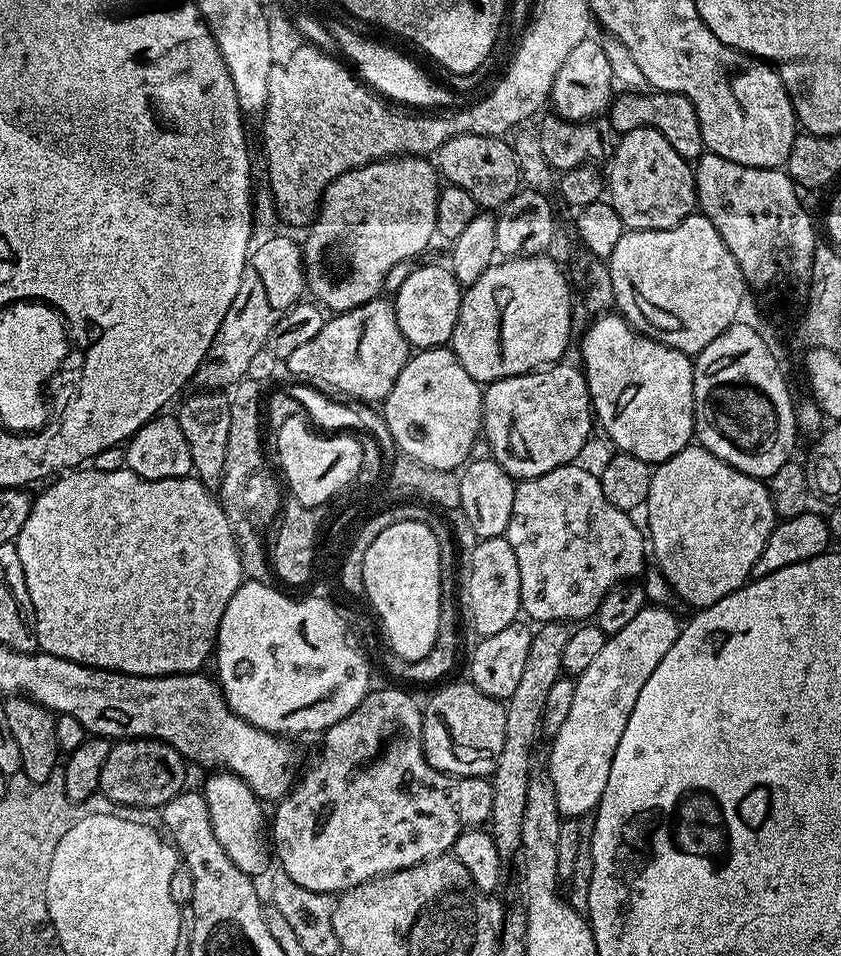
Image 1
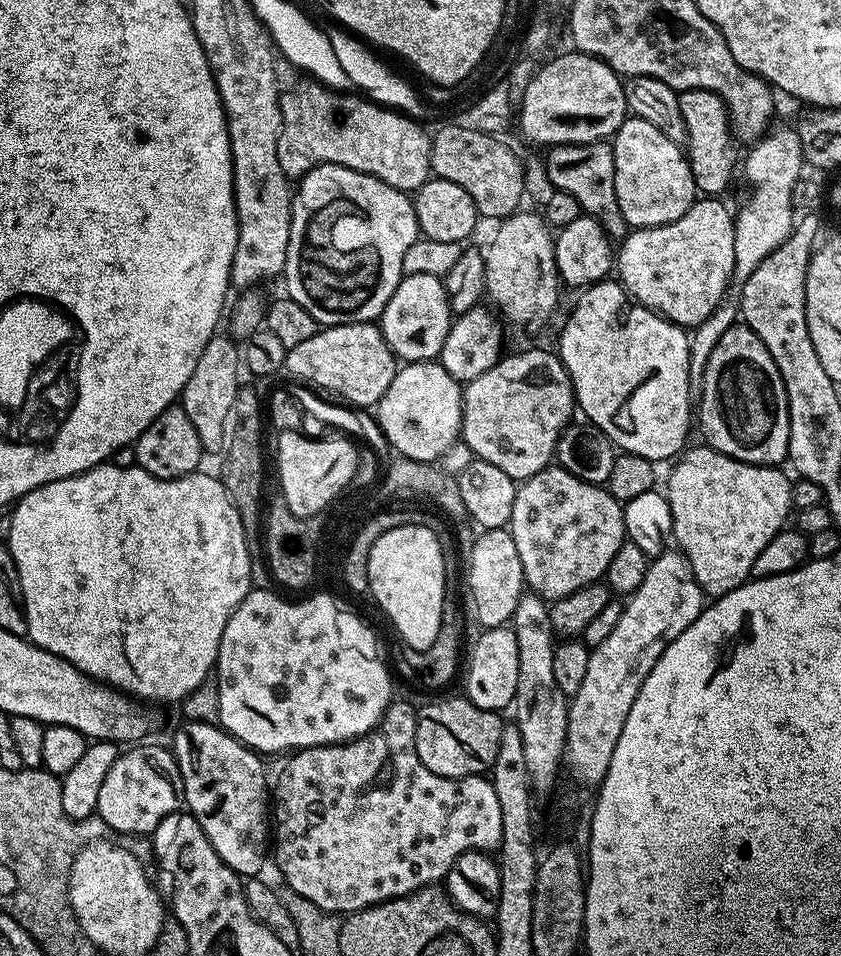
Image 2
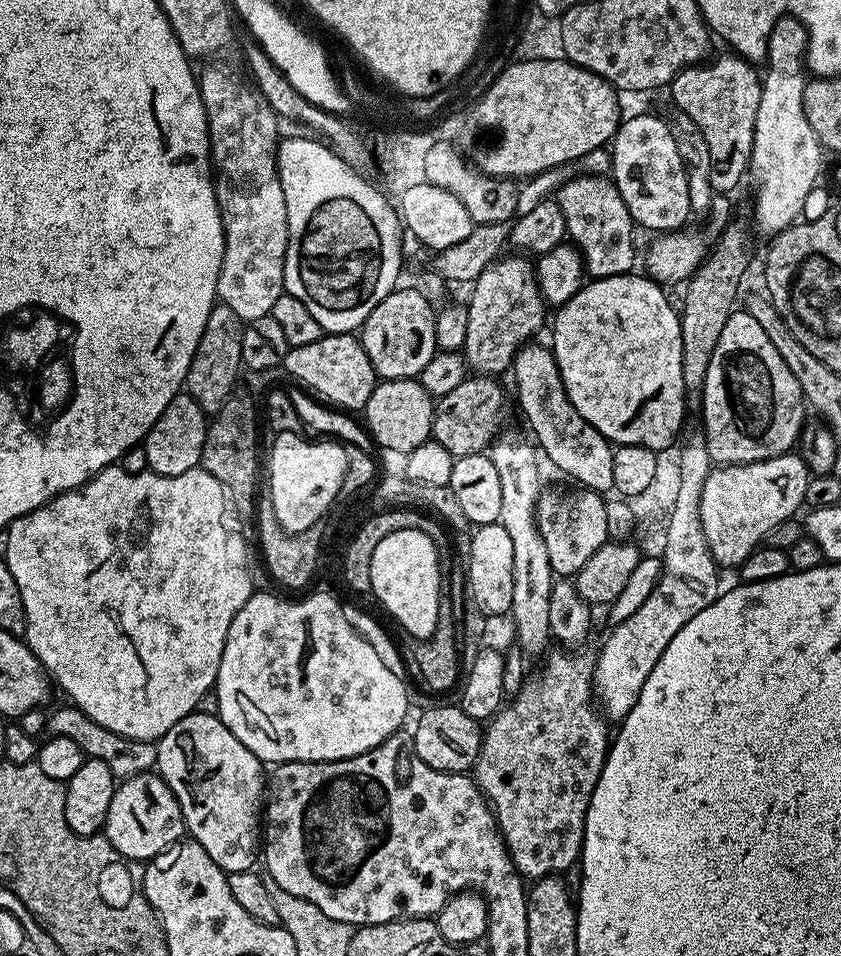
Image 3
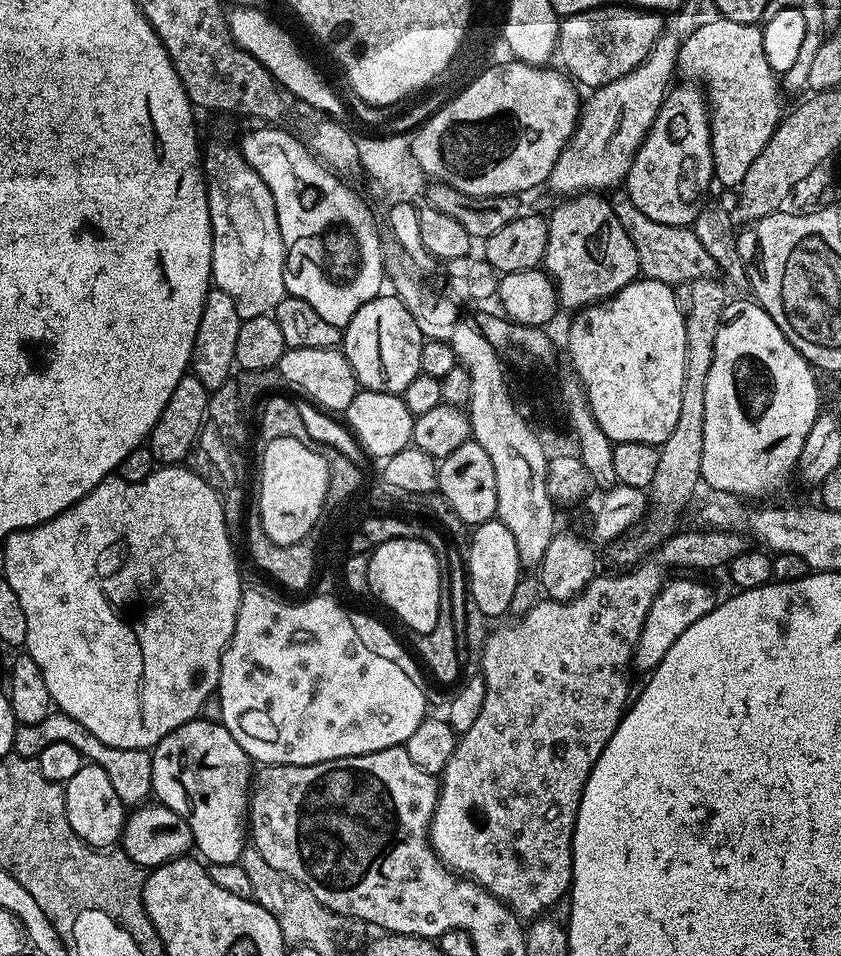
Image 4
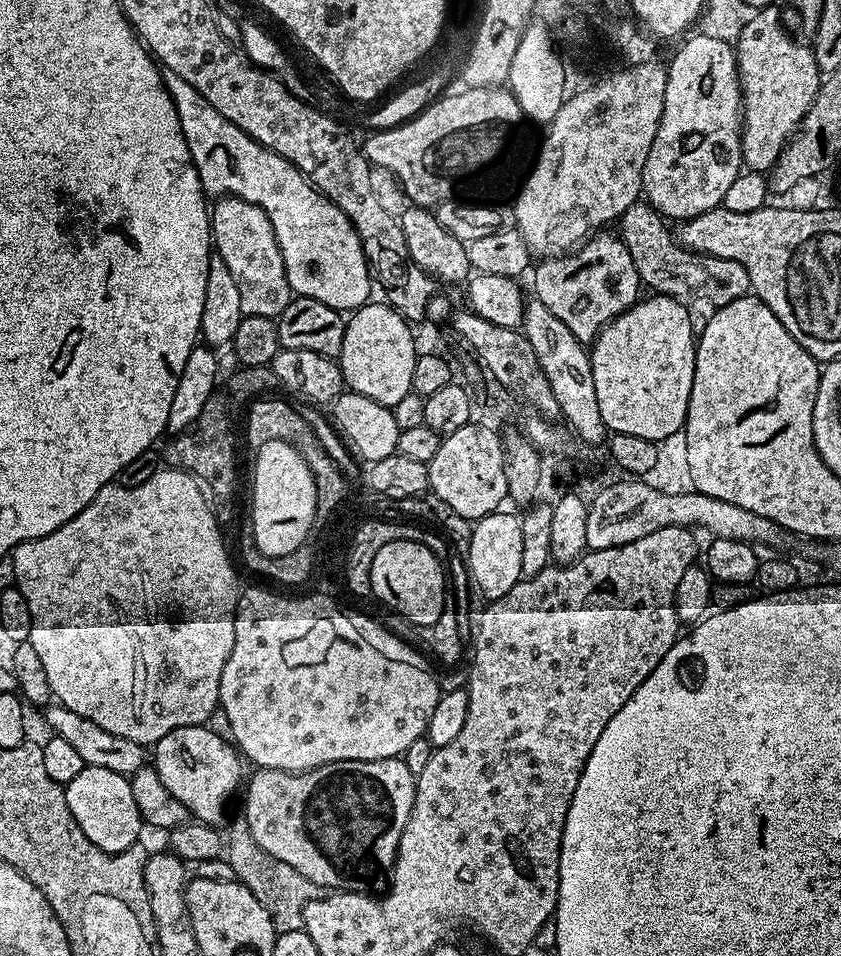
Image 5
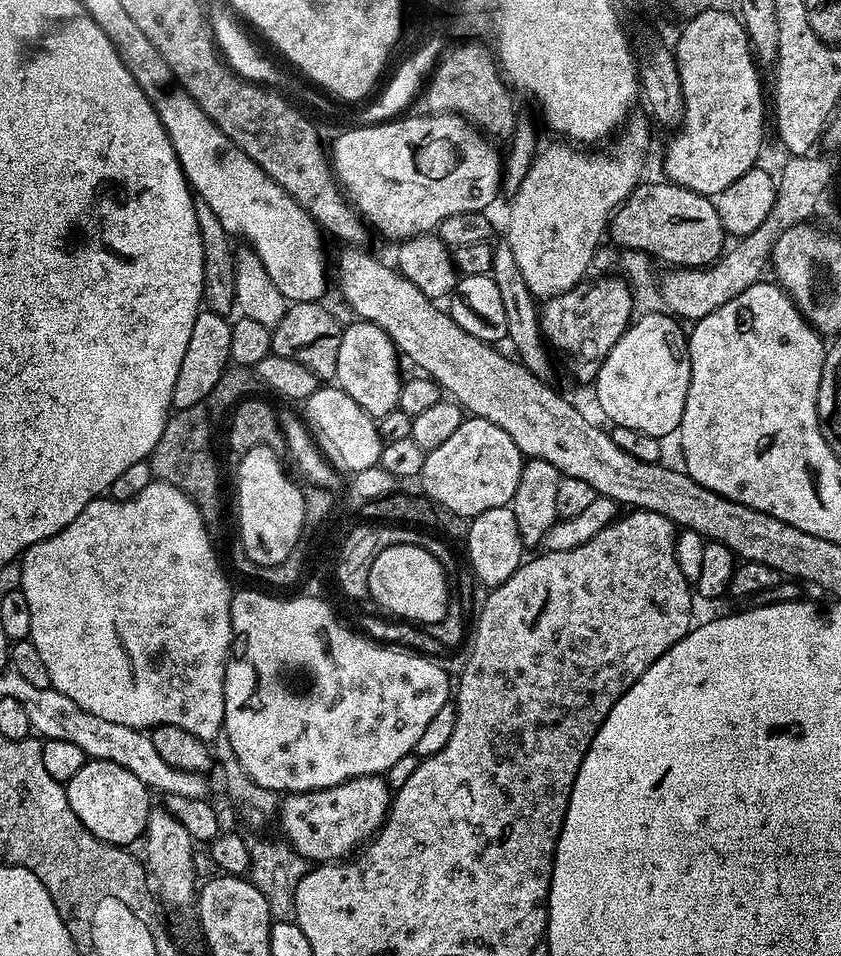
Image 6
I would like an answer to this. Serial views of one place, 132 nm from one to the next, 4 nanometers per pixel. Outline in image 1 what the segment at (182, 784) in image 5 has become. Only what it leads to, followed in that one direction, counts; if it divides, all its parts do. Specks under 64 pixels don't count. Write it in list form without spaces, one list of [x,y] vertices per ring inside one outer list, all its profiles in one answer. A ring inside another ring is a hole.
[[[214,772],[202,787],[202,795],[210,810],[215,837],[222,843],[227,856],[243,873],[253,878],[269,873],[272,863],[270,826],[263,805],[244,780],[229,772]]]

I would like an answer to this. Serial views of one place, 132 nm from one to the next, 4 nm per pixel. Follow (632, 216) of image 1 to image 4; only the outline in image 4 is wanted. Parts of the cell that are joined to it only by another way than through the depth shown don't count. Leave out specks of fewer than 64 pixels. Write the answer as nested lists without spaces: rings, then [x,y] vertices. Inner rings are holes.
[[[695,83],[681,85],[664,97],[642,146],[634,154],[626,181],[630,200],[644,215],[674,227],[695,225],[706,203],[708,183],[711,185],[714,180],[708,101]]]

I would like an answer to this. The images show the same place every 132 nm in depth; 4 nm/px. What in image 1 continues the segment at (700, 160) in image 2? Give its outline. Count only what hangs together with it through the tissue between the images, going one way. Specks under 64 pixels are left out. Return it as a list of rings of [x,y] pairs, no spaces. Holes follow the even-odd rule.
[[[621,91],[613,99],[606,116],[610,121],[611,131],[616,134],[623,134],[639,128],[658,130],[658,134],[662,134],[662,138],[666,138],[666,142],[670,142],[670,146],[674,146],[674,150],[678,150],[680,157],[686,161],[695,162],[706,151],[698,114],[694,110],[690,98],[686,98],[680,92]]]

